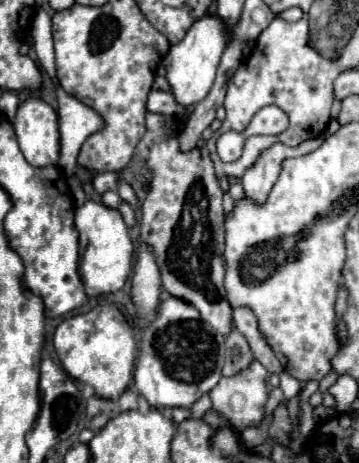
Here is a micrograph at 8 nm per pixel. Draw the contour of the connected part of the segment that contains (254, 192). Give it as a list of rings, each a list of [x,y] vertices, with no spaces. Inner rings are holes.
[[[318,137],[312,141],[304,141],[296,147],[286,147],[282,143],[274,143],[266,153],[262,153],[262,157],[256,161],[256,165],[244,173],[244,177],[242,177],[244,195],[262,205],[266,201],[270,189],[278,181],[278,175],[282,171],[282,161],[288,157],[302,157],[306,153],[312,153],[314,149],[318,149],[322,145],[322,141],[324,141],[324,137]]]

